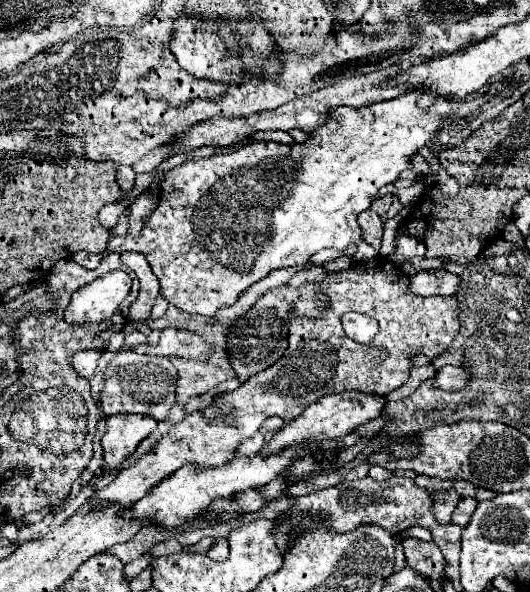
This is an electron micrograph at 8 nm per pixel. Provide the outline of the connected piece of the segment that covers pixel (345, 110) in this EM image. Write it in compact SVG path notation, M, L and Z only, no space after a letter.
M508 80L494 82L488 94L468 102L436 98L432 108L418 106L420 92L416 90L364 108L338 106L328 114L324 126L310 132L306 142L252 142L230 154L190 160L166 172L160 186L158 208L150 214L148 224L142 228L142 236L112 238L106 252L100 256L124 250L142 252L160 280L160 294L176 308L202 316L212 316L218 308L234 304L242 290L264 278L270 270L300 266L324 248L346 250L348 244L355 244L357 252L353 258L356 262L371 260L377 256L376 252L362 240L356 216L370 208L372 198L382 186L392 184L404 170L412 168L412 156L440 134L448 116L454 116L456 122L464 120L482 108L482 104L490 102L490 98L506 84Z

